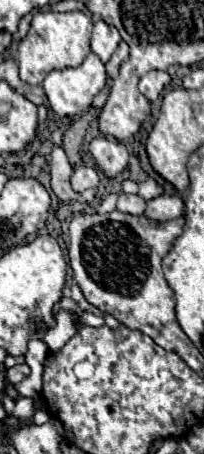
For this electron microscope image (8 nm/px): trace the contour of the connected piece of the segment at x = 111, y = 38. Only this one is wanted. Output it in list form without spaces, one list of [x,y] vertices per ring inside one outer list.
[[[98,19],[94,23],[94,31],[92,31],[92,37],[90,37],[90,45],[92,45],[92,51],[100,57],[102,63],[106,63],[110,59],[110,55],[116,51],[118,43],[120,43],[120,33],[116,31],[114,25],[108,25],[106,21]]]

